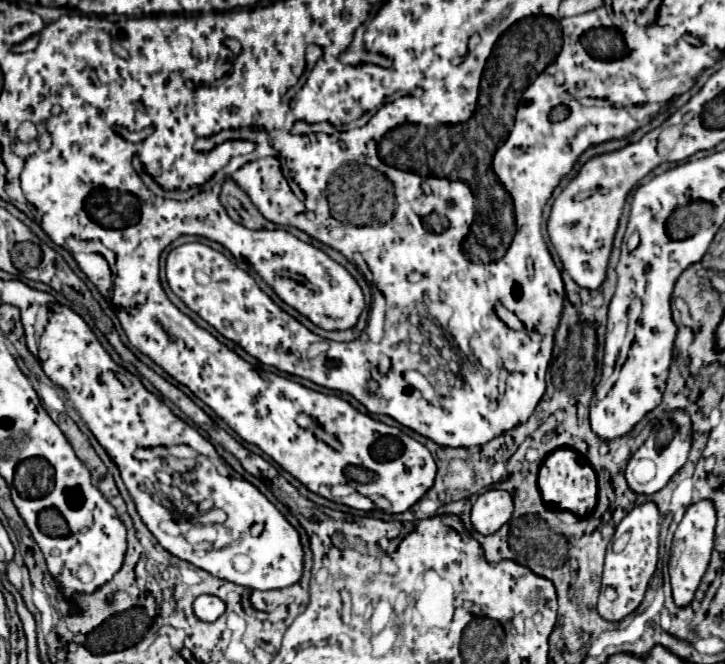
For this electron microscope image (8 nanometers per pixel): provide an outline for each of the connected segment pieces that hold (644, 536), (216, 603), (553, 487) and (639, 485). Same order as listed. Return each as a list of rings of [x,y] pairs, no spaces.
[[[646,501],[638,507],[634,507],[622,523],[616,527],[616,537],[622,533],[630,533],[630,541],[624,551],[614,553],[612,545],[606,551],[606,563],[604,563],[604,575],[602,575],[602,589],[598,599],[598,613],[606,621],[620,621],[626,615],[634,613],[640,605],[648,581],[656,571],[658,561],[658,535],[660,535],[660,513],[654,501]]]
[[[200,595],[194,601],[194,613],[202,621],[216,621],[226,611],[226,603],[216,595]]]
[[[568,447],[556,449],[544,459],[538,473],[538,485],[546,503],[556,505],[558,509],[568,509],[578,517],[588,515],[596,507],[598,497],[596,471],[592,471],[592,465],[578,451],[572,451]]]
[[[684,409],[670,411],[670,415],[666,419],[662,419],[660,425],[650,431],[644,445],[628,461],[626,481],[628,481],[630,489],[636,493],[644,493],[644,495],[652,495],[652,493],[660,491],[670,481],[670,477],[686,463],[690,445],[692,445],[690,415]]]

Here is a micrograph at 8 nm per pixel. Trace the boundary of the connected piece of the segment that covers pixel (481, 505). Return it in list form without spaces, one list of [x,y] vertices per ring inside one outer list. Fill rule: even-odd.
[[[490,489],[482,493],[472,507],[472,525],[478,533],[496,533],[512,517],[512,495],[508,491]]]

